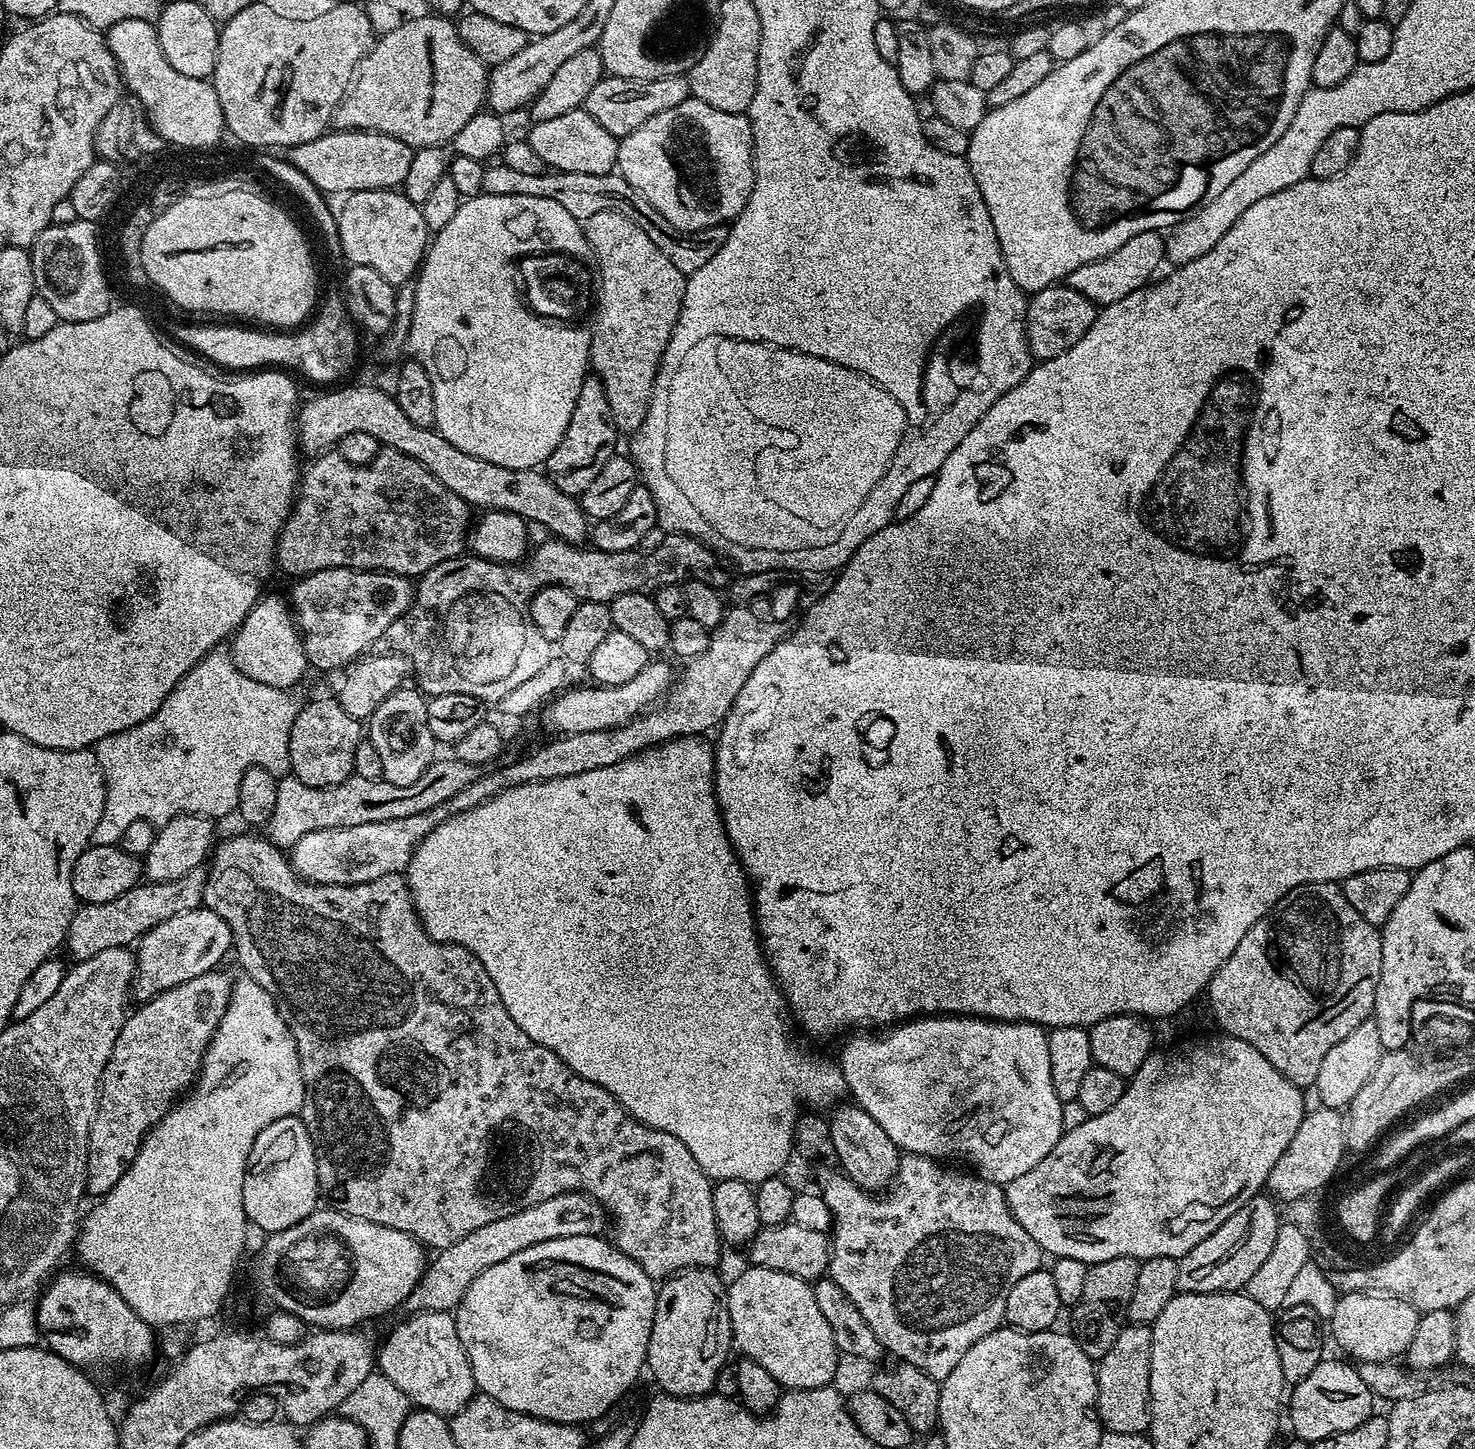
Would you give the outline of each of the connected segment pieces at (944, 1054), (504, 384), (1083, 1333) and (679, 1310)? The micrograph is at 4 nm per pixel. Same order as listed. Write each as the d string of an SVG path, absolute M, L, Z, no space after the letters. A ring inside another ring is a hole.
M937 1014L853 1036L840 1052L840 1073L848 1083L851 1099L886 1130L901 1153L931 1156L941 1162L965 1160L975 1175L1003 1186L1026 1170L1034 1170L1064 1132L1064 1106L1054 1094L1054 1082L1050 1082L1048 1032L1041 1025Z
M479 196L467 197L458 206L458 214L454 214L454 218L446 225L442 226L440 232L435 233L431 237L428 245L428 251L424 253L424 263L420 265L418 275L414 280L416 293L414 294L414 314L410 322L410 330L408 331L407 347L412 348L410 352L411 359L417 360L422 366L422 370L426 370L426 374L430 374L430 386L434 386L434 418L436 431L442 434L442 438L446 438L446 442L458 446L458 450L463 450L465 454L474 454L474 458L482 458L482 462L494 462L494 466L506 466L510 470L526 470L527 468L539 469L550 458L550 454L554 454L554 450L558 446L558 442L562 442L562 434L566 434L566 426L570 426L570 418L574 414L574 402L578 402L578 390L582 390L582 382L585 376L590 372L590 346L592 345L592 325L594 323L594 313L596 311L596 289L598 287L597 273L594 271L593 265L589 263L593 259L592 248L586 242L586 234L581 221L574 218L574 214L569 214L563 206L558 206L558 202L550 202L550 198L530 198L529 196ZM519 256L528 256L521 262L520 268L515 268L512 263Z
M1123 1256L1122 1258L1110 1258L1106 1262L1098 1262L1089 1267L1086 1274L1086 1286L1082 1289L1082 1298L1071 1305L1072 1328L1071 1335L1076 1337L1078 1346L1094 1362L1099 1362L1114 1346L1121 1328L1128 1320L1128 1307L1130 1297L1134 1295L1134 1286L1138 1283L1138 1270L1140 1261L1133 1256Z
M686 1268L669 1276L659 1285L654 1310L654 1326L648 1343L647 1375L656 1379L661 1393L669 1396L706 1396L715 1389L718 1370L729 1363L728 1351L733 1351L728 1290L720 1281L719 1271L711 1268Z

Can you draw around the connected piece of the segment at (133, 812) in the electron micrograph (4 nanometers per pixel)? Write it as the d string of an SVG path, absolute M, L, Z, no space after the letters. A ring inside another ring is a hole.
M221 646L212 648L207 652L190 671L166 694L166 702L158 706L158 710L146 722L138 722L138 726L130 726L130 730L122 730L118 734L110 734L102 738L94 745L94 751L98 762L104 771L104 789L106 790L106 802L102 806L102 818L98 818L98 826L94 826L94 834L91 838L92 844L114 844L119 845L122 838L122 830L130 826L130 822L145 820L157 826L170 822L176 816L181 816L187 812L193 812L199 816L219 816L233 815L238 806L238 786L242 786L242 774L251 768L261 768L270 770L277 778L283 777L290 769L290 730L294 726L294 718L300 713L301 701L296 701L292 694L285 689L274 686L262 686L262 682L254 682L254 678L246 678L238 666L234 666L229 649Z

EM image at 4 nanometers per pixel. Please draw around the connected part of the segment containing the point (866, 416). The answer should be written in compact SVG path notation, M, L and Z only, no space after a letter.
M732 338L731 341L705 340L700 344L699 348L694 348L692 355L688 356L687 360L684 360L683 367L676 372L675 383L672 383L671 401L671 427L668 431L669 472L672 473L672 477L675 477L680 488L683 488L684 492L687 492L688 496L691 497L691 500L695 501L698 514L702 514L702 518L706 518L706 522L710 522L710 526L714 526L714 530L718 530L718 534L722 534L722 538L726 538L738 546L750 546L758 550L802 550L803 548L826 546L830 542L834 542L834 538L838 538L838 534L842 534L842 530L846 530L846 526L850 522L851 516L858 510L858 506L862 506L862 502L866 502L866 494L870 494L870 490L874 490L874 486L878 486L878 482L882 478L882 474L886 474L890 462L897 459L898 453L896 451L899 450L900 443L904 440L904 427L908 424L909 416L905 408L889 392L882 390L880 384L874 383L863 372L855 372L852 368L847 368L845 364L835 364L826 358L814 358L810 354L802 354L789 348L779 348L773 344L750 342L749 340L739 340L738 338Z

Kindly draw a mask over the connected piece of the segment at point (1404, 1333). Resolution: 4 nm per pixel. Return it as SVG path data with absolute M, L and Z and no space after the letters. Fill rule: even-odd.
M1345 1292L1339 1297L1330 1325L1337 1346L1345 1352L1343 1355L1353 1356L1348 1358L1365 1364L1395 1361L1403 1357L1413 1341L1420 1317L1421 1313L1416 1311L1415 1306L1397 1296L1374 1292Z

